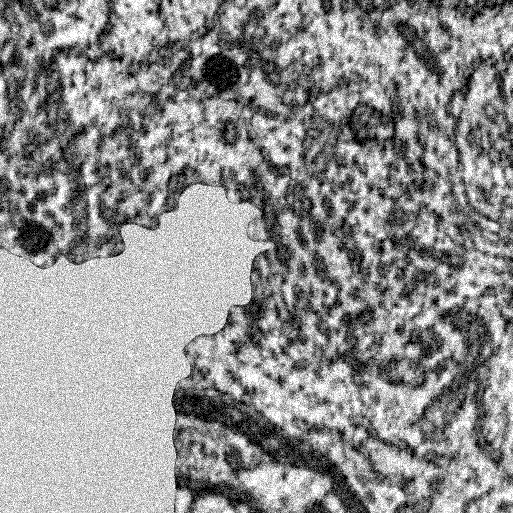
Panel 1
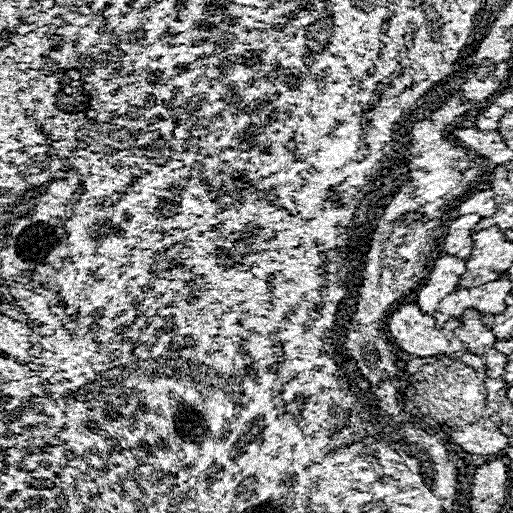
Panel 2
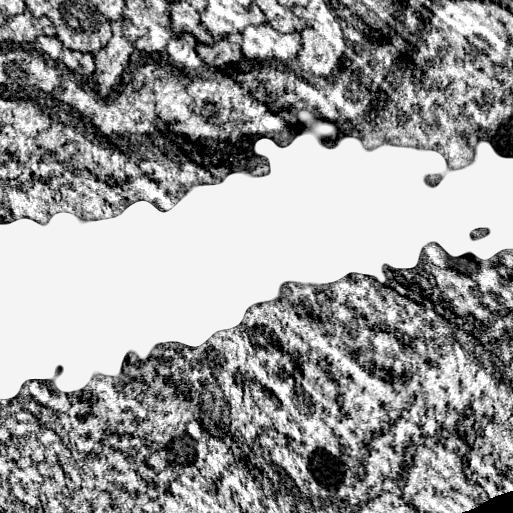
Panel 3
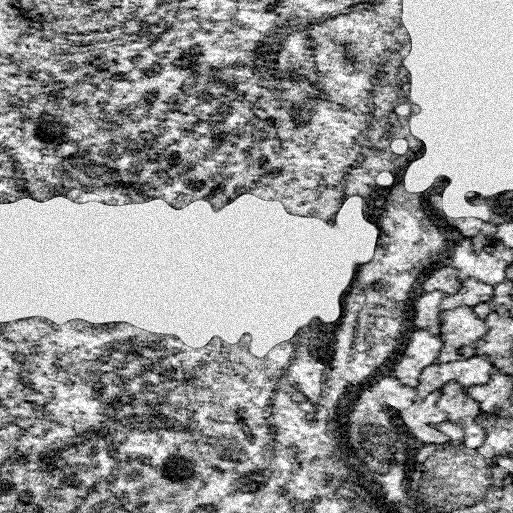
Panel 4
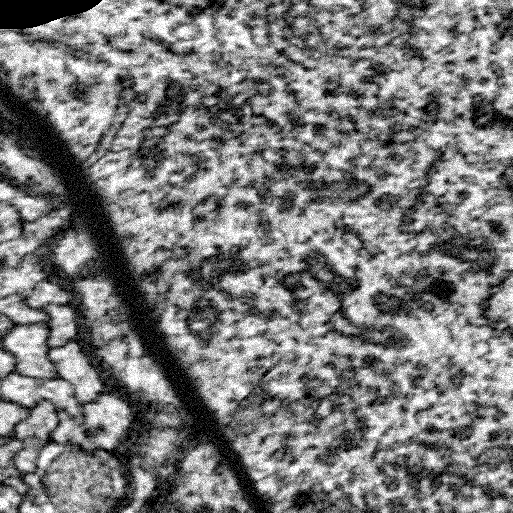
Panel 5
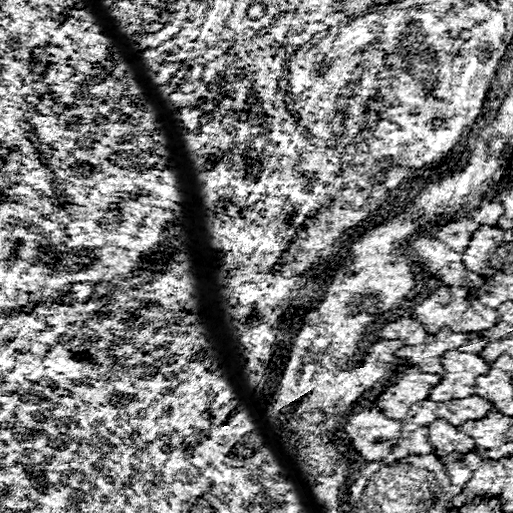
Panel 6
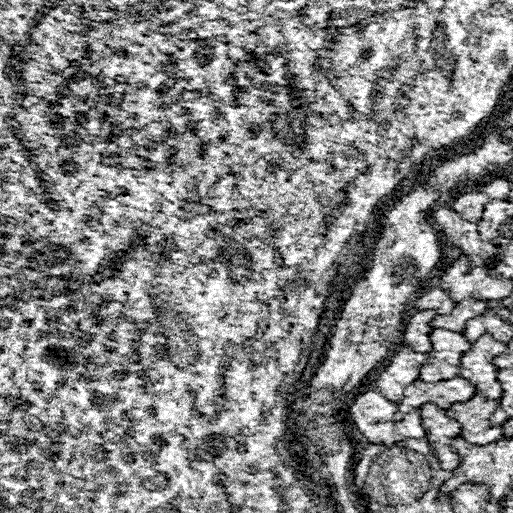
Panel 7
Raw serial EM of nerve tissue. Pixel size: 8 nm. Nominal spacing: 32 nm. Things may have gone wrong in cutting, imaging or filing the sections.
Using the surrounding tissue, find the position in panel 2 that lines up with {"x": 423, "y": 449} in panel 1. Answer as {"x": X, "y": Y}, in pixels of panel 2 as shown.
{"x": 385, "y": 10}

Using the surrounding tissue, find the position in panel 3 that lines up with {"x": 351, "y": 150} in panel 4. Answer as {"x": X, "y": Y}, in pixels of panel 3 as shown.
{"x": 82, "y": 186}

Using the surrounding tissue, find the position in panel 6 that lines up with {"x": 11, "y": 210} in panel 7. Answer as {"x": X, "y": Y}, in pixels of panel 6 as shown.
{"x": 23, "y": 213}

